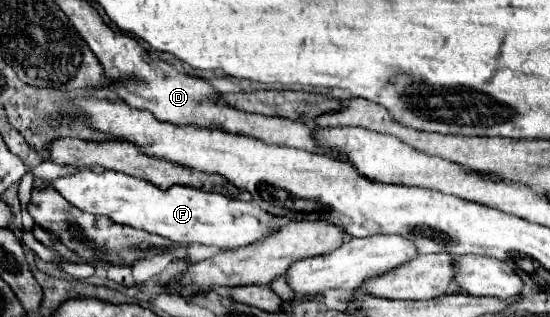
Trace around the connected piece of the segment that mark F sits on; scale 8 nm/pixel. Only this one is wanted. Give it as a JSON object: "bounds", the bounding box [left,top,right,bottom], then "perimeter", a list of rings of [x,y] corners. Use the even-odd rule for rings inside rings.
{"bounds":[34,170,274,248],"perimeter":[[[76,170],[70,176],[56,180],[34,180],[34,188],[52,186],[60,196],[64,196],[72,206],[96,214],[108,216],[118,224],[126,224],[132,228],[146,230],[150,234],[158,234],[162,238],[172,240],[174,244],[206,244],[218,248],[240,248],[250,242],[256,242],[274,232],[272,220],[274,216],[260,210],[256,202],[242,202],[236,198],[224,198],[216,192],[204,192],[188,186],[170,186],[168,190],[160,190],[142,178],[116,174],[112,170],[96,172],[96,170]]]}

